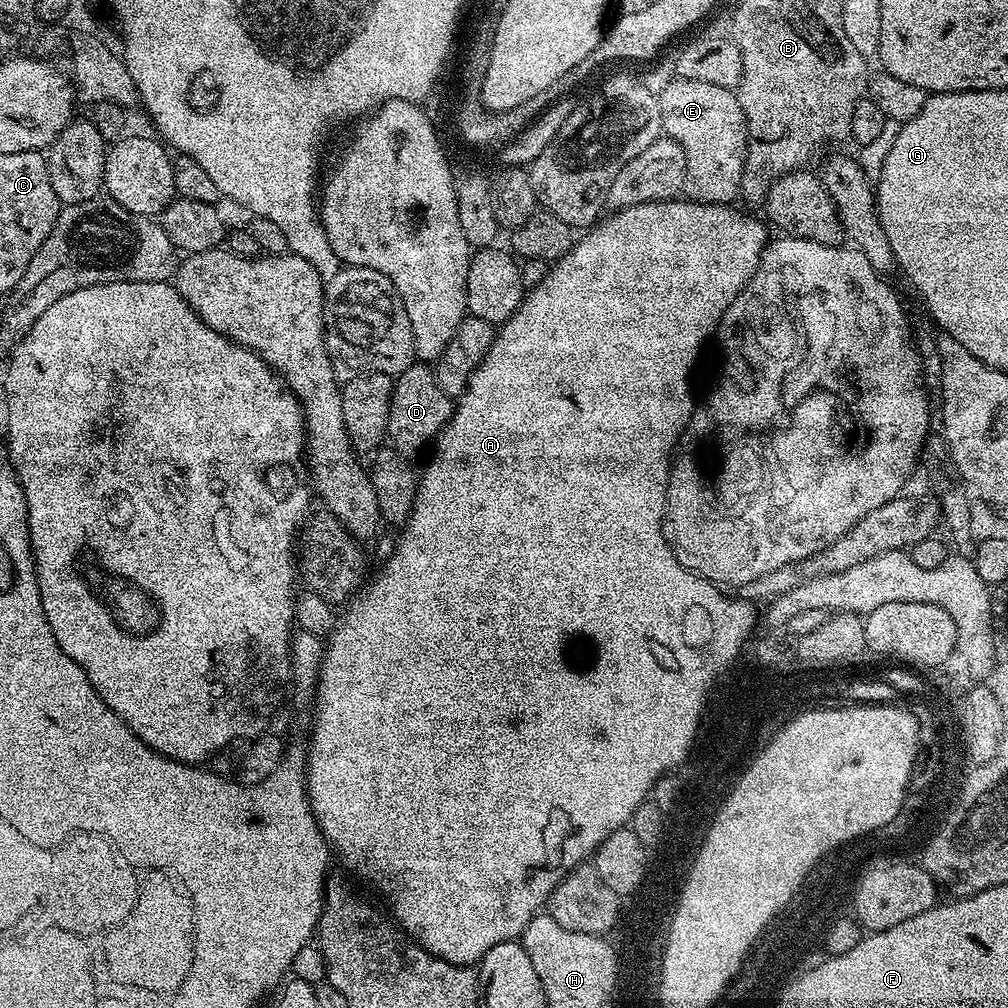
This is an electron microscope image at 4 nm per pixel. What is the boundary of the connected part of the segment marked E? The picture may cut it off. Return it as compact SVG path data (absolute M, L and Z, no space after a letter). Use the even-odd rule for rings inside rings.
M675 78L665 83L659 102L663 135L678 142L686 154L683 195L700 204L735 201L740 196L740 183L748 153L746 118L735 91L714 86L710 82Z

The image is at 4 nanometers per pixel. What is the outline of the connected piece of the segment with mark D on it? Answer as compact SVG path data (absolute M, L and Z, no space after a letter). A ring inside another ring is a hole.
M414 362L409 368L398 373L392 385L387 443L398 454L416 458L447 426L453 407L453 397L448 396L442 386L438 386L435 371L427 363Z

